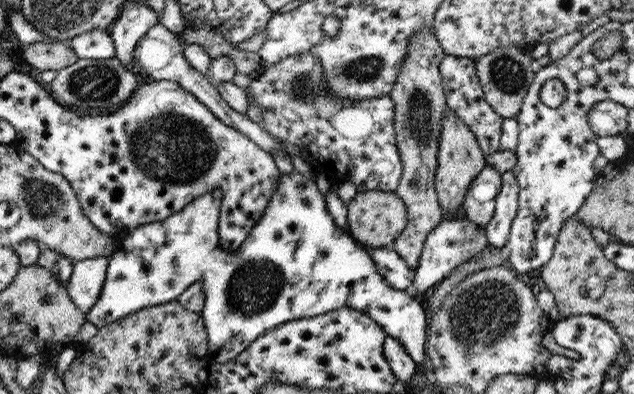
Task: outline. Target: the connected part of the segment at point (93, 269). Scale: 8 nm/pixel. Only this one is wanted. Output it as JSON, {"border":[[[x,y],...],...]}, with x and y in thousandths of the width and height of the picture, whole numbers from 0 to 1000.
{"border":[[[136,655],[117,665],[110,708],[103,726],[117,774],[139,794],[155,764],[167,718],[170,657]]]}

